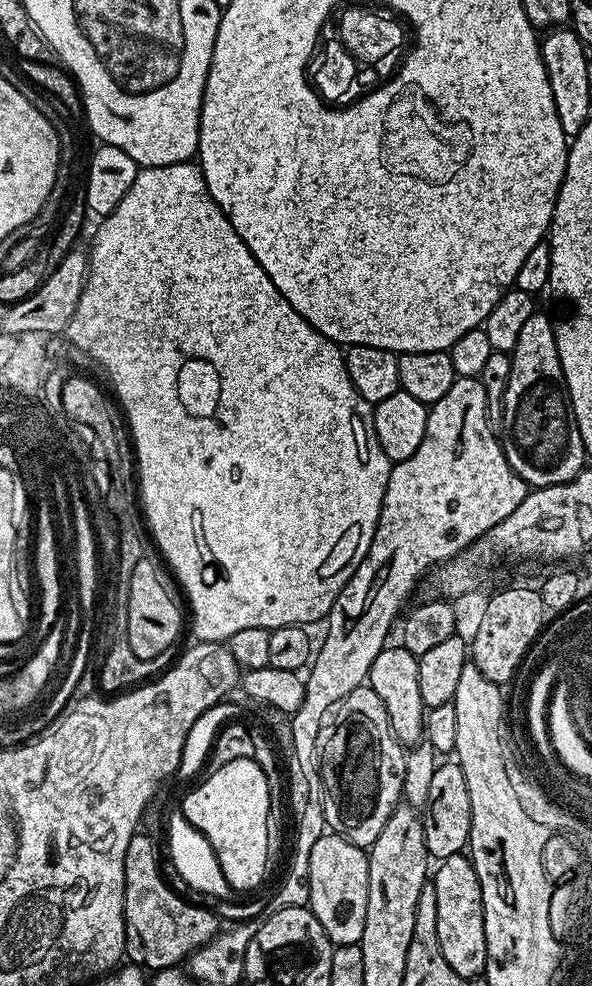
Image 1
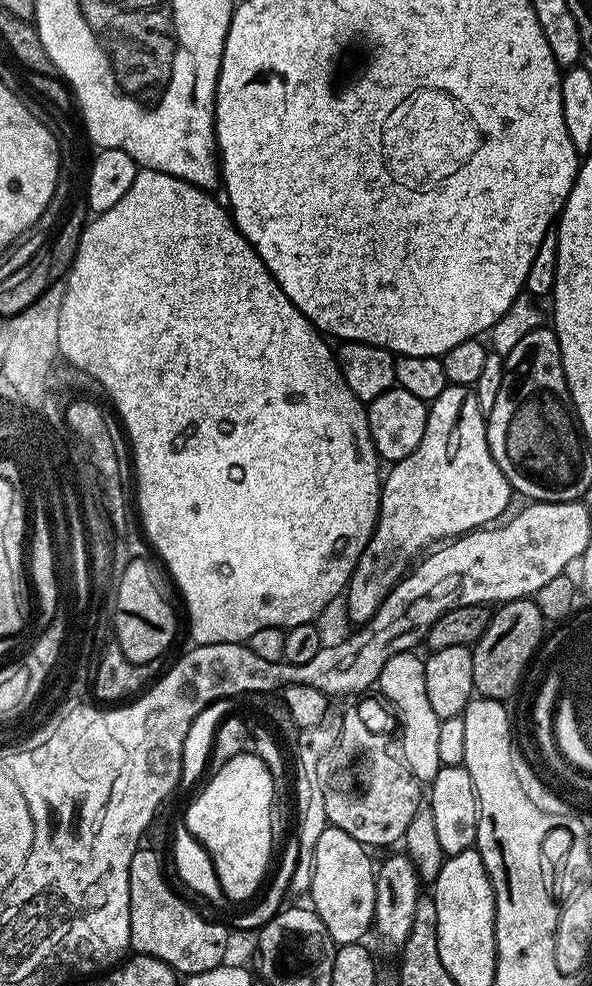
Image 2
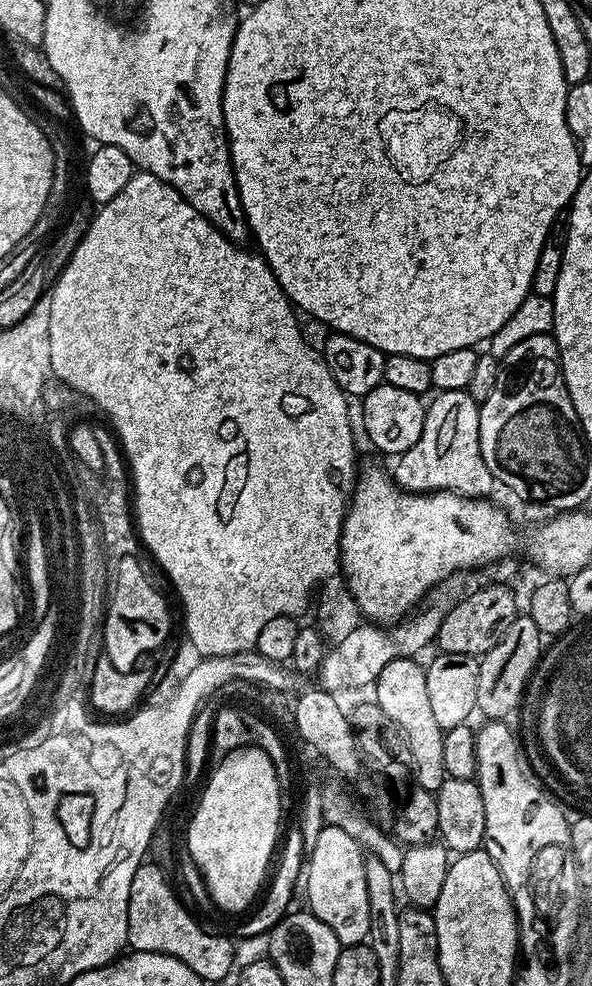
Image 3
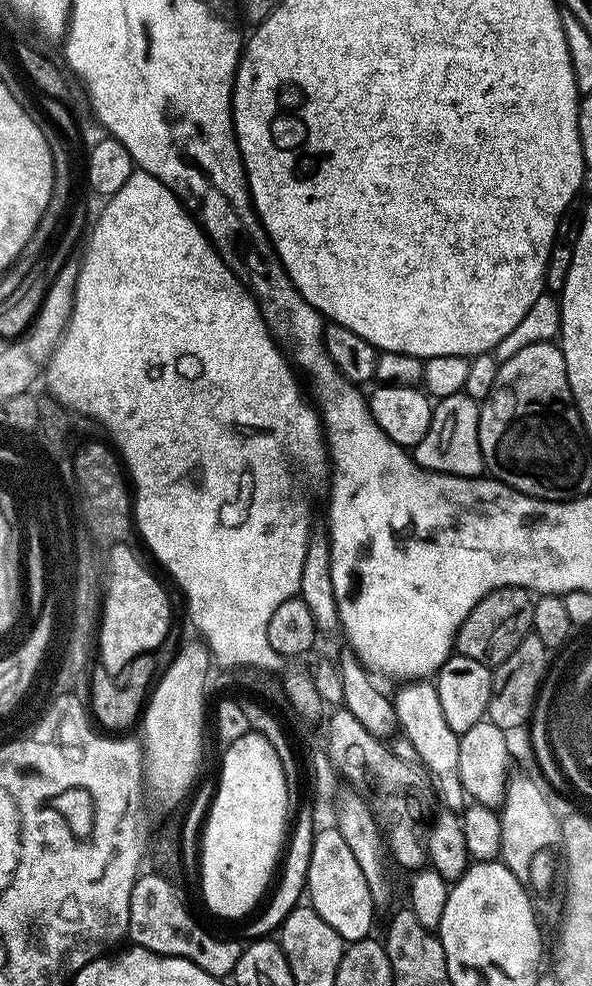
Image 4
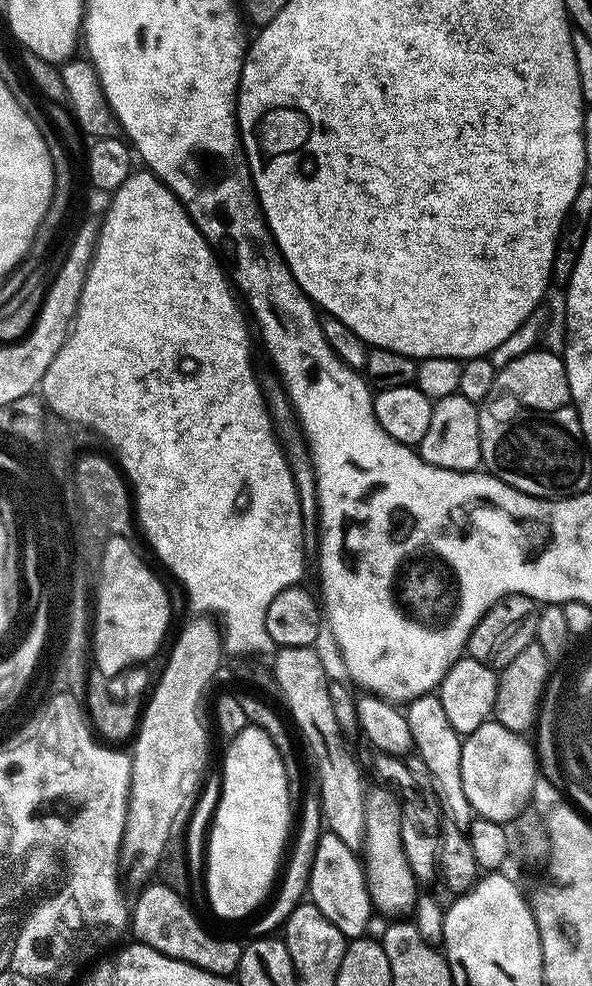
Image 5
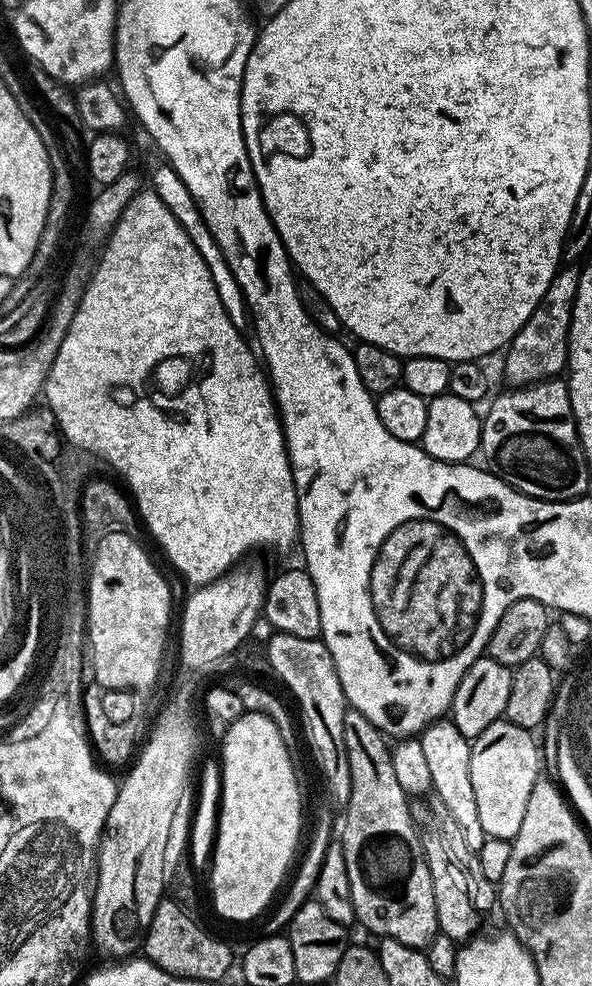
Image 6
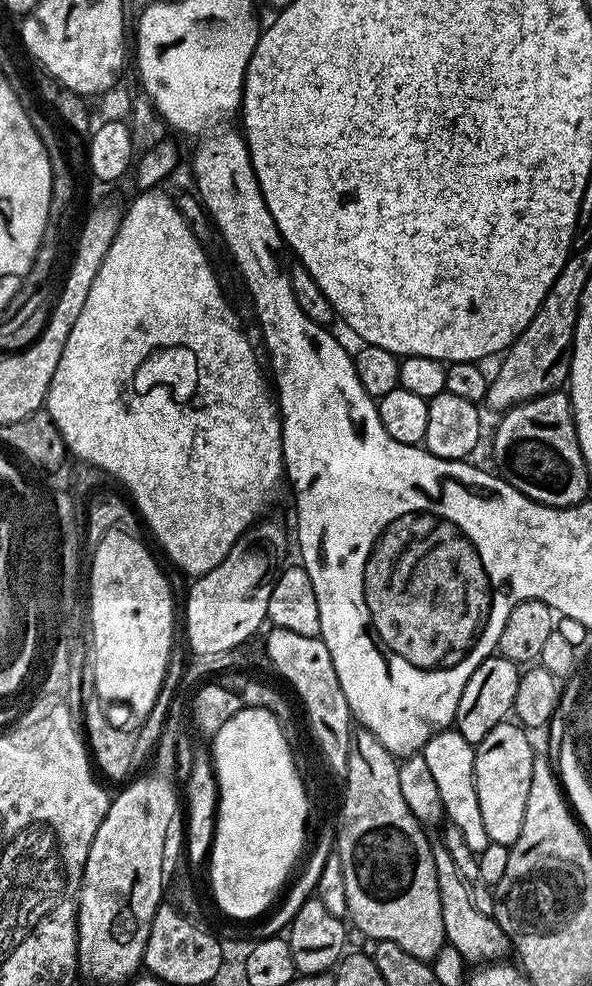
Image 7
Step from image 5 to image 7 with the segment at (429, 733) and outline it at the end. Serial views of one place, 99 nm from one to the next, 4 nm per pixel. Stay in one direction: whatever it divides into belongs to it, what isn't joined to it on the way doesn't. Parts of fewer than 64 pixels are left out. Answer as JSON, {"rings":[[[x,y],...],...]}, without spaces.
{"rings":[[[455,730],[437,732],[422,749],[423,758],[430,768],[434,785],[440,795],[439,802],[443,815],[452,822],[460,840],[473,854],[486,850],[490,843],[486,834],[486,825],[482,823],[482,806],[478,806],[476,789],[476,750],[473,744],[466,742],[462,734]]]}

